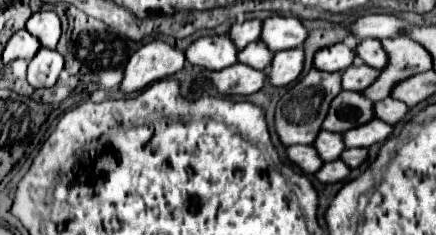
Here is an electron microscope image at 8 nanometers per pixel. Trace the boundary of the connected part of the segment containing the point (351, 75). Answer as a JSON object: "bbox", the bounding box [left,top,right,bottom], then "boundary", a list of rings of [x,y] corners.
{"bbox":[342,62,380,92],"boundary":[[[354,62],[348,70],[342,72],[342,88],[344,90],[356,90],[362,92],[368,86],[372,86],[372,82],[380,76],[380,70],[364,64],[364,62]]]}

